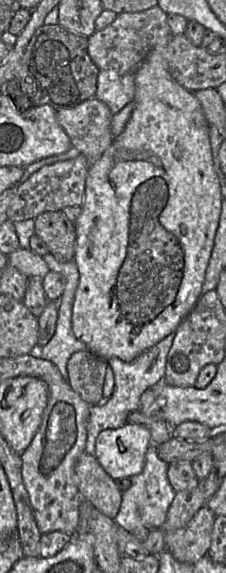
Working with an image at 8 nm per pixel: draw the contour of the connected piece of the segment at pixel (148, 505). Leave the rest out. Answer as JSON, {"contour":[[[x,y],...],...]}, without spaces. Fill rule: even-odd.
{"contour":[[[149,446],[145,454],[145,464],[141,473],[130,478],[131,486],[122,492],[122,502],[118,514],[114,518],[115,523],[126,530],[133,532],[137,528],[146,527],[149,530],[162,528],[169,508],[176,495],[168,476],[169,464],[158,457],[155,446]]]}

